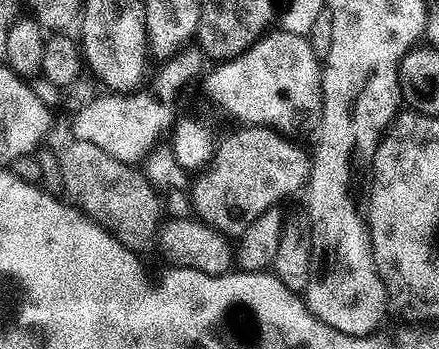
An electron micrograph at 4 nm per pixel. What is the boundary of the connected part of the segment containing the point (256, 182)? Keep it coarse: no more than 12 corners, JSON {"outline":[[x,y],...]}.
{"outline":[[273,126],[217,143],[191,191],[227,236],[310,180],[311,151]]}

